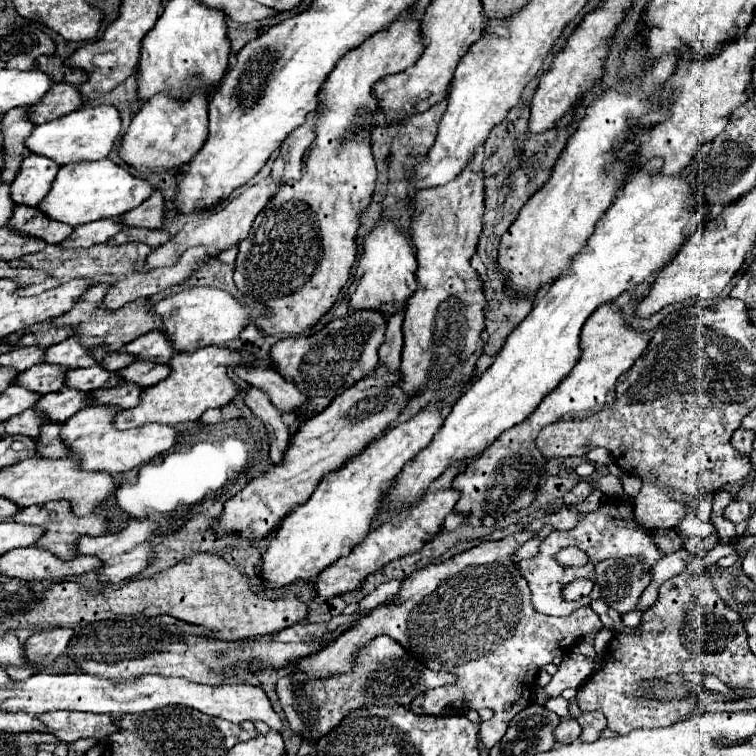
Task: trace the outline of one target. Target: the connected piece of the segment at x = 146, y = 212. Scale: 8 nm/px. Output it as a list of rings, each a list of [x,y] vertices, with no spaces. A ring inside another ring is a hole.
[[[155,191],[141,207],[135,207],[133,211],[127,211],[121,215],[121,221],[131,227],[145,227],[145,229],[159,229],[165,223],[165,201],[163,191]]]

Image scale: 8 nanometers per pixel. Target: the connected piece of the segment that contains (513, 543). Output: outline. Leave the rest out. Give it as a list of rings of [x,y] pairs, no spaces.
[[[515,533],[501,541],[483,541],[449,561],[427,565],[411,573],[399,591],[397,603],[387,603],[361,617],[353,629],[347,629],[333,645],[317,655],[301,659],[297,669],[309,677],[329,677],[351,669],[353,655],[377,635],[391,635],[407,651],[421,655],[429,669],[445,669],[457,675],[457,683],[425,693],[423,709],[439,715],[441,709],[481,709],[491,707],[494,716],[480,724],[479,738],[487,749],[505,735],[509,721],[517,711],[513,707],[523,699],[527,707],[533,699],[535,677],[555,655],[567,655],[579,637],[603,627],[599,615],[587,605],[567,617],[539,613],[529,599],[529,587],[511,559],[517,547],[533,533]]]

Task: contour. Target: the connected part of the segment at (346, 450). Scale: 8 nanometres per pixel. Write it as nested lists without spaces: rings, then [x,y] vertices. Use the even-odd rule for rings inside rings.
[[[379,365],[373,373],[365,375],[365,379],[357,381],[357,385],[335,397],[325,411],[299,427],[299,433],[295,433],[285,451],[285,459],[279,465],[273,465],[265,475],[253,479],[243,491],[225,503],[219,523],[213,523],[213,531],[219,535],[231,531],[243,535],[267,535],[273,531],[285,515],[309,499],[327,473],[359,455],[399,417],[411,399],[409,393],[401,391],[401,381],[401,371],[389,371],[387,365]]]

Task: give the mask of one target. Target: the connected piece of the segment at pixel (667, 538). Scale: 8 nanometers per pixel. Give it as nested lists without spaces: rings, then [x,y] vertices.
[[[657,529],[657,531],[653,531],[653,533],[655,533],[653,539],[657,539],[657,543],[661,543],[661,551],[665,551],[665,555],[669,555],[669,553],[677,551],[679,547],[683,547],[681,537],[679,537],[673,529],[669,529],[669,531]]]

